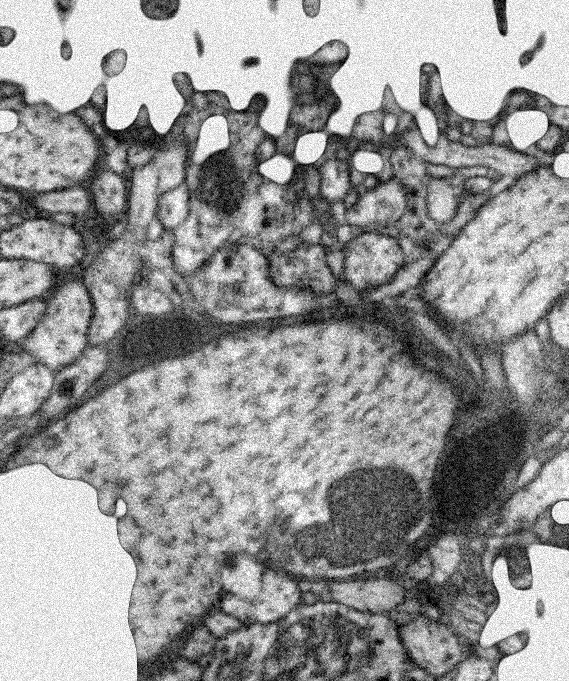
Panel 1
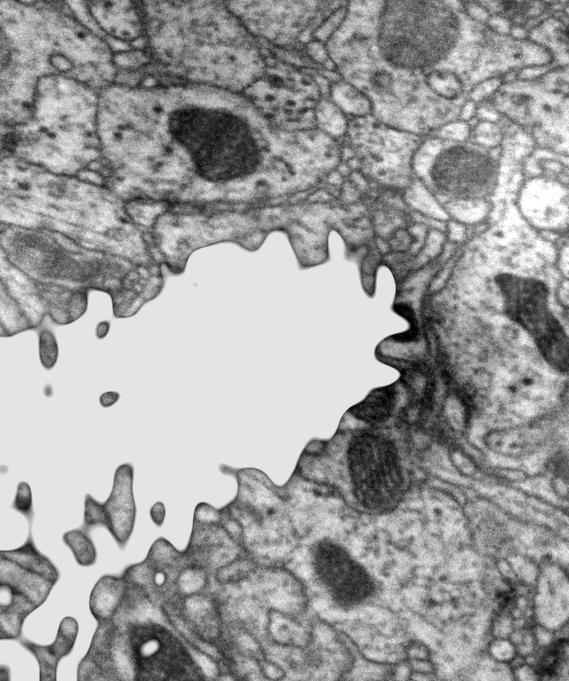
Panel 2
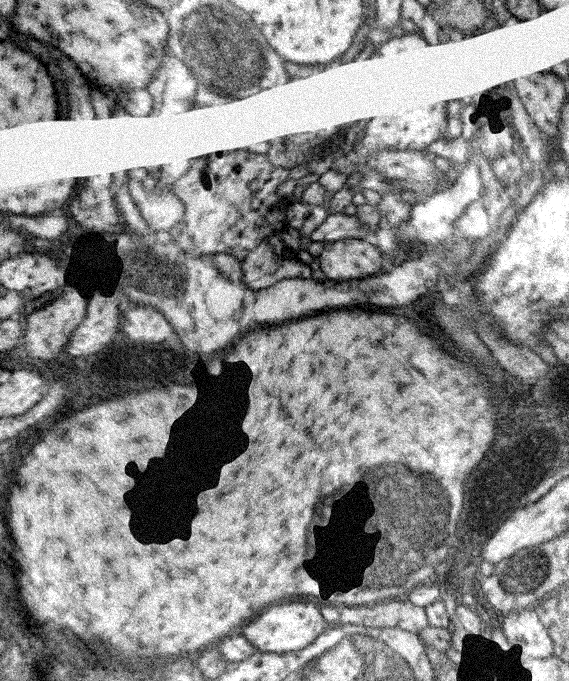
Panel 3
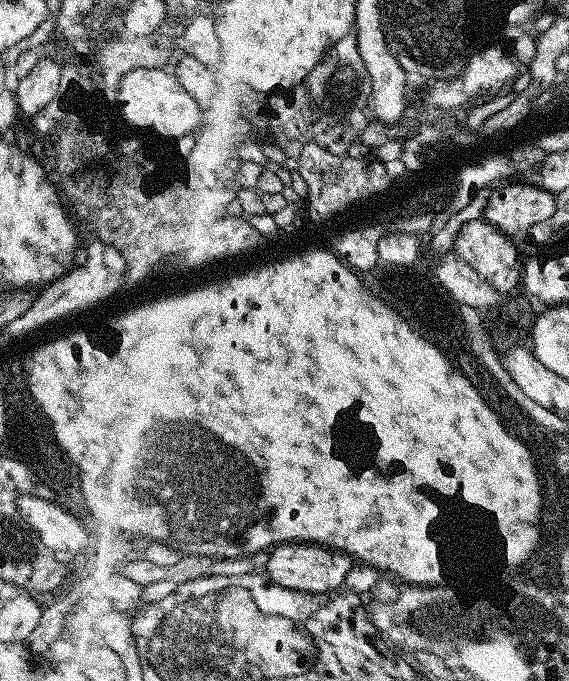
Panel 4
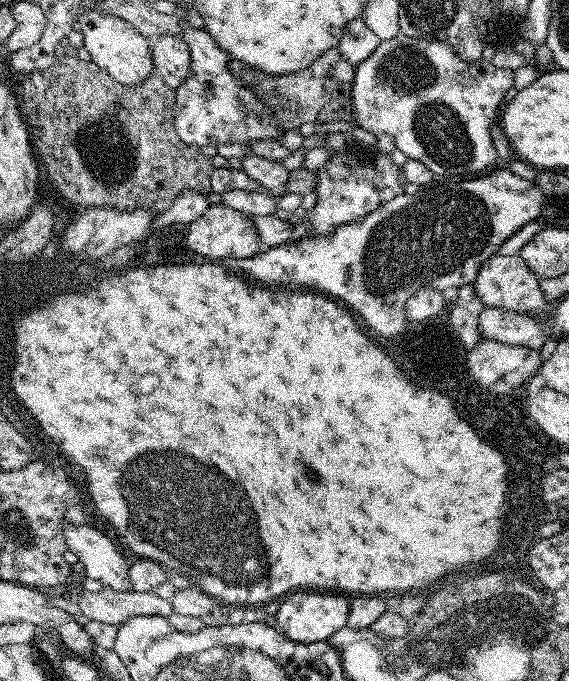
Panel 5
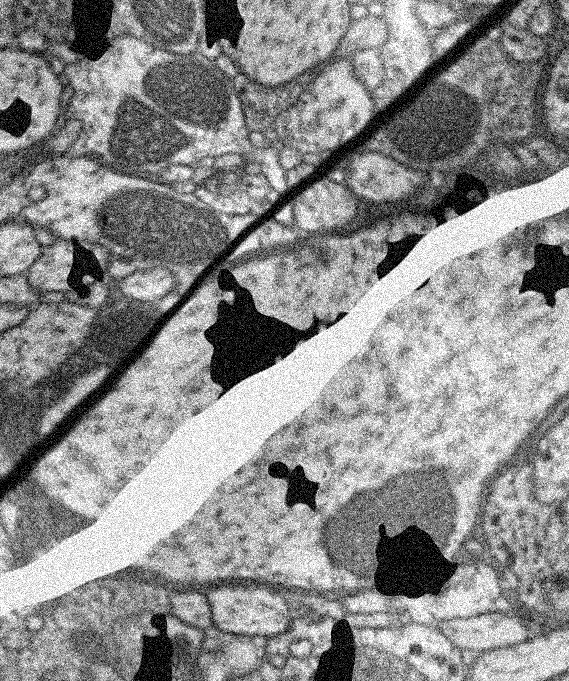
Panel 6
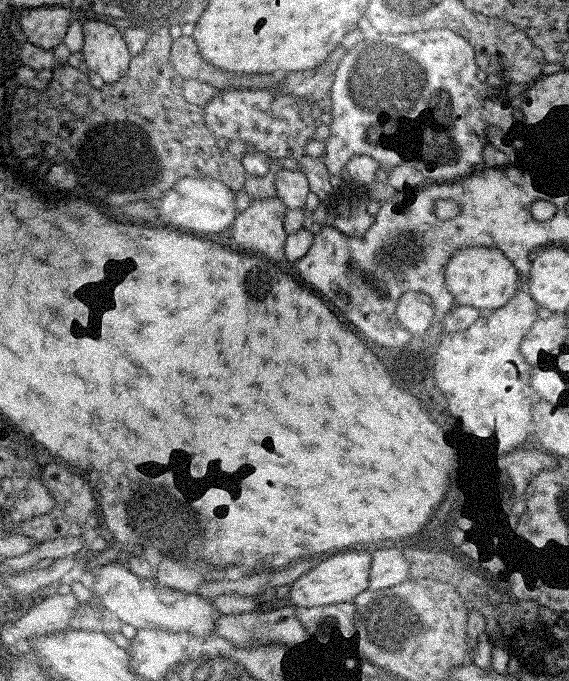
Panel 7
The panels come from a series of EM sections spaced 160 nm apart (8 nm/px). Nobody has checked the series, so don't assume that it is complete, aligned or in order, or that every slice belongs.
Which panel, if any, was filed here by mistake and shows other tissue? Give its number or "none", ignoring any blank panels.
2

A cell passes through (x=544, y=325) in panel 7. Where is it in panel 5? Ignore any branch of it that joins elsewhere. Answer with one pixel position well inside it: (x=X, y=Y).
(x=509, y=328)

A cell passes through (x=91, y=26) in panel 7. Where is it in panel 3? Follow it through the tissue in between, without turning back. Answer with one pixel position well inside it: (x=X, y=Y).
(x=415, y=116)

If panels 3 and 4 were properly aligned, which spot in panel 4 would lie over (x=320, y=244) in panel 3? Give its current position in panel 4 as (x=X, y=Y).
(x=259, y=235)

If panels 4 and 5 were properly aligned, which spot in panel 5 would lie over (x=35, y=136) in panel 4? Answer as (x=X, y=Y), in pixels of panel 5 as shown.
(x=18, y=86)

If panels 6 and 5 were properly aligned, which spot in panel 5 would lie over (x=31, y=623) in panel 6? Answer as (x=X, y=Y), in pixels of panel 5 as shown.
(x=547, y=603)

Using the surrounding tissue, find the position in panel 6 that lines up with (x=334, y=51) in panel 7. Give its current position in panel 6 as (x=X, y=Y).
(x=238, y=75)

